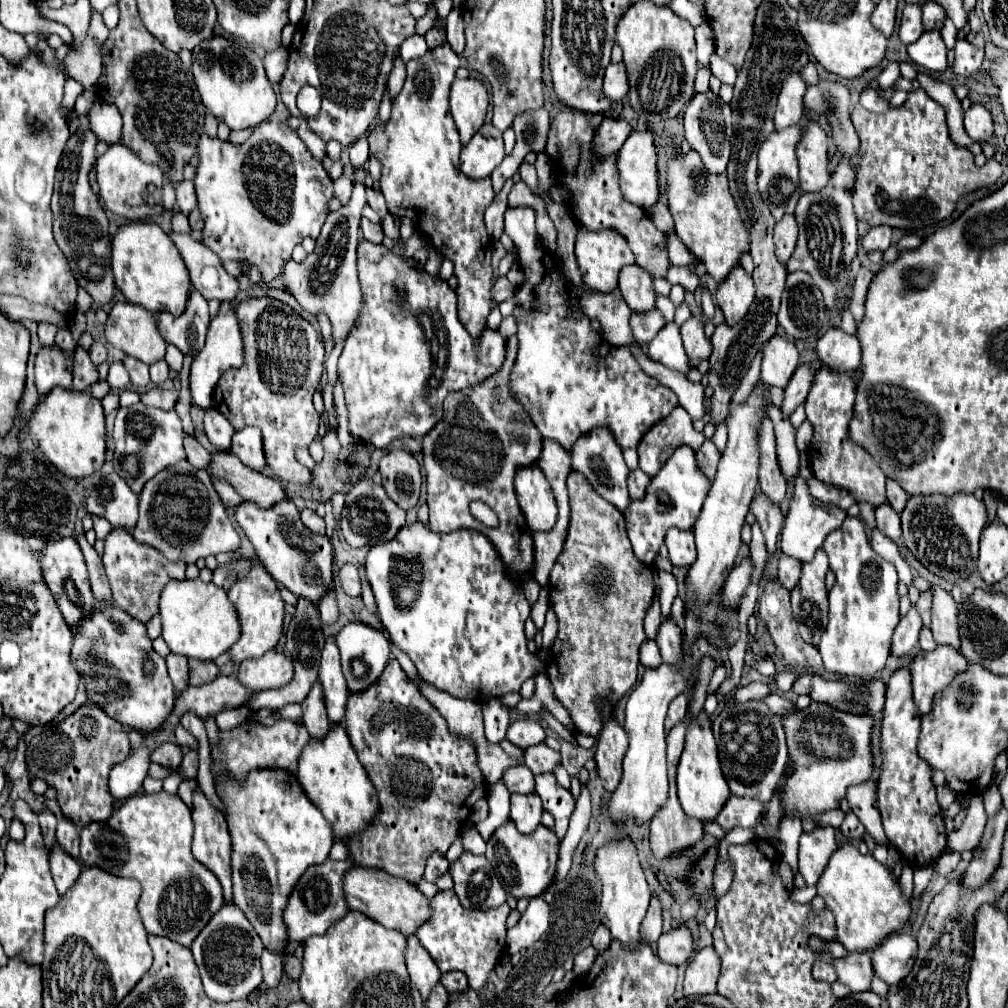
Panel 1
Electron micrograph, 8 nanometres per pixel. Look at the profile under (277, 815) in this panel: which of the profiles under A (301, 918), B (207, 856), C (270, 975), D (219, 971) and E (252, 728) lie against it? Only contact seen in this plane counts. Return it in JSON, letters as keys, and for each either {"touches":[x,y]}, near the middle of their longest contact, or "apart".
{"A":{"touches":[290,894]},"B":{"touches":[230,857]},"C":{"touches":[274,951]},"D":{"touches":[250,923]},"E":{"touches":[270,767]}}

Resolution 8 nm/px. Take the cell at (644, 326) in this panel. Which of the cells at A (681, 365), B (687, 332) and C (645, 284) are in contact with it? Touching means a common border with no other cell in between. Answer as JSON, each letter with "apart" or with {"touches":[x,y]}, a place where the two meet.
{"A":{"touches":[656,334]},"B":"apart","C":{"touches":[643,311]}}

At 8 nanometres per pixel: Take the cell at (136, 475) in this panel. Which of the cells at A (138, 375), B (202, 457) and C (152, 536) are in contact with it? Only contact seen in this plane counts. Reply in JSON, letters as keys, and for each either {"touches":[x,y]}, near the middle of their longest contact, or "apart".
{"A":"apart","B":{"touches":[183,446]},"C":{"touches":[154,475]}}

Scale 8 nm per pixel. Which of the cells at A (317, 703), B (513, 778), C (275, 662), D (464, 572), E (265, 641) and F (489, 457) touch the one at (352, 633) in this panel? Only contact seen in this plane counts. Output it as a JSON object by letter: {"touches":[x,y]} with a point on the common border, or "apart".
{"A":"apart","B":"apart","C":"apart","D":{"touches":[387,635]},"E":"apart","F":"apart"}

